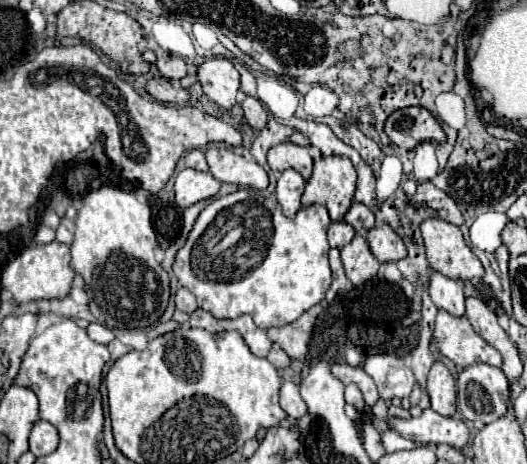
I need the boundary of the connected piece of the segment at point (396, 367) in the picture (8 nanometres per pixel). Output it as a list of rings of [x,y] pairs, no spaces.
[[[373,354],[365,360],[363,370],[375,380],[383,400],[409,398],[413,386],[417,384],[413,372],[405,366],[399,356],[393,354]]]

